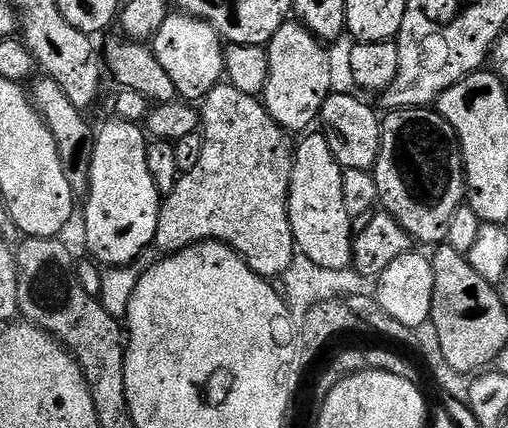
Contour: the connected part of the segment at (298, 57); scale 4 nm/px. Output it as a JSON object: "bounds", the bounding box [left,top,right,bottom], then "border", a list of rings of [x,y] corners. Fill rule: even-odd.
{"bounds":[261,20,333,131],"border":[[[288,20],[281,24],[281,28],[277,28],[266,48],[269,56],[269,80],[261,95],[263,105],[282,130],[310,131],[314,127],[311,125],[320,121],[325,100],[333,92],[328,47],[315,38],[313,32],[306,30],[302,22]]]}

